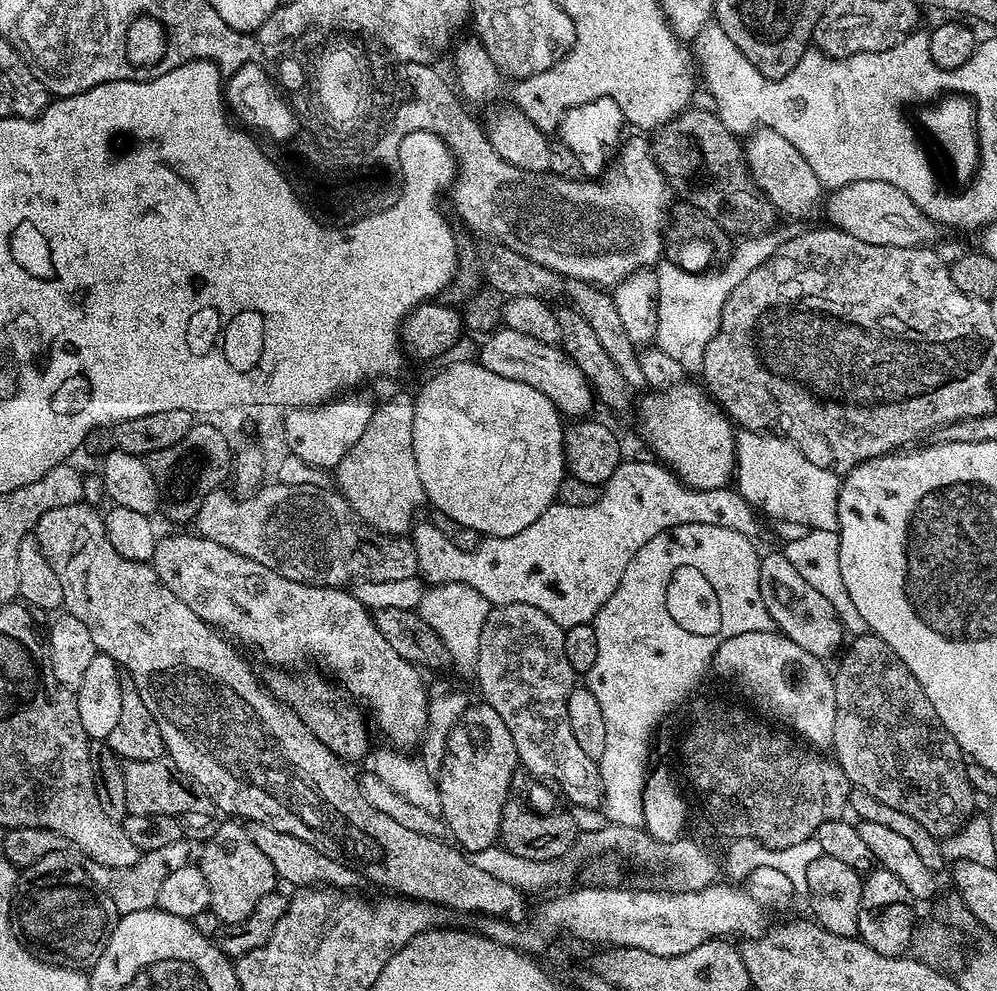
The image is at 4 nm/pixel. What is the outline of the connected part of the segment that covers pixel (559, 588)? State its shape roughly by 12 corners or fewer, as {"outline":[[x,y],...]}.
{"outline":[[625,459],[590,506],[554,503],[465,552],[413,526],[418,615],[475,673],[492,606],[591,624],[650,538],[750,541],[735,487]]}

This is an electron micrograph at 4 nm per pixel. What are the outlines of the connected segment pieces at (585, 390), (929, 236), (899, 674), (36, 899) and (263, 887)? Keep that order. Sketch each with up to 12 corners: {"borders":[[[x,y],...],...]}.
{"borders":[[[487,337],[483,368],[534,386],[568,418],[594,405],[592,385],[563,347]],[[850,182],[827,223],[874,246],[932,246],[942,232],[898,186]],[[875,634],[834,668],[853,789],[937,838],[977,811],[964,753]],[[67,851],[19,873],[14,927],[33,956],[90,970],[116,903]],[[224,824],[198,866],[210,911],[243,924],[277,891],[270,858],[247,827]]]}

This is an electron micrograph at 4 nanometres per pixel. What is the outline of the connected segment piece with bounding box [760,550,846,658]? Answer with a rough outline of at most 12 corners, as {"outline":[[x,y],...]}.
{"outline":[[783,551],[761,555],[775,631],[821,658],[846,640],[834,606]]}

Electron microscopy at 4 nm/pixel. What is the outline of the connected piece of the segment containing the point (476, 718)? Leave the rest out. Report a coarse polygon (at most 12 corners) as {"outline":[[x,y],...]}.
{"outline":[[485,702],[460,716],[438,783],[465,853],[497,843],[514,740]]}

